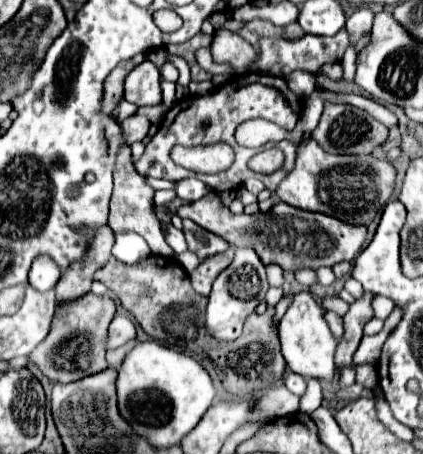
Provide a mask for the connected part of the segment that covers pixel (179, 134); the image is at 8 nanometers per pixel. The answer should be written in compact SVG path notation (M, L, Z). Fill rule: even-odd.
M254 72L244 74L244 76L234 76L228 84L216 88L214 92L210 92L206 96L190 96L190 98L174 104L168 110L162 124L158 126L156 136L146 144L146 150L144 150L142 158L136 162L136 170L142 176L164 178L164 180L172 180L172 182L182 180L182 178L190 178L190 176L198 176L202 180L216 180L216 190L218 192L238 188L238 184L242 184L246 178L258 178L266 184L268 190L276 190L278 182L294 166L296 146L288 140L282 140L282 142L268 142L260 148L244 148L244 146L236 144L234 130L250 118L264 118L264 120L270 120L270 122L274 122L274 124L278 124L286 130L294 130L294 126L298 122L298 116L300 116L300 98L288 88L288 84L282 78L276 78L276 76L270 76L270 74L254 74ZM216 142L226 142L236 152L236 160L234 160L232 168L228 168L224 172L218 172L216 176L200 176L192 170L186 170L186 168L174 164L172 158L170 158L172 148L178 146L178 144L186 146L186 148L194 148L194 146L208 146L208 144L216 144ZM274 146L278 146L284 152L284 168L276 170L272 174L252 172L248 168L248 160L254 154L262 152L262 150L268 150L268 148L274 148Z

